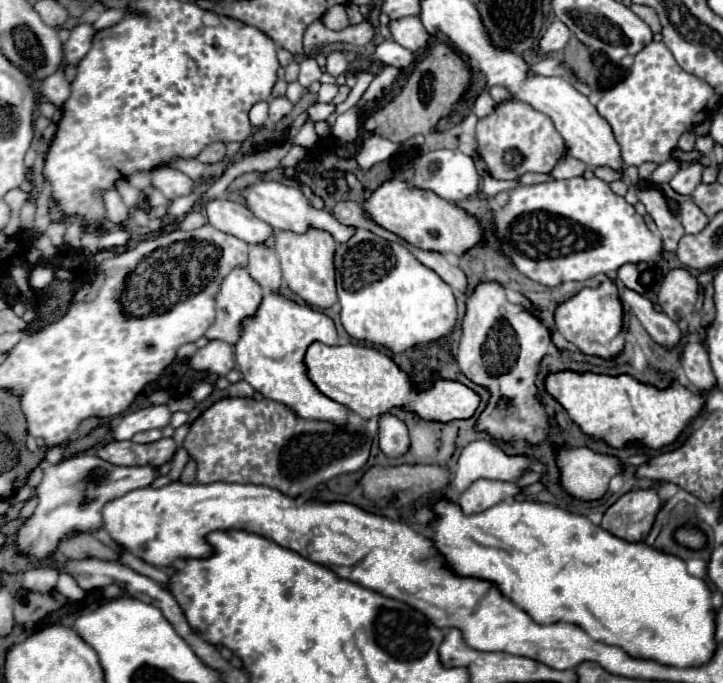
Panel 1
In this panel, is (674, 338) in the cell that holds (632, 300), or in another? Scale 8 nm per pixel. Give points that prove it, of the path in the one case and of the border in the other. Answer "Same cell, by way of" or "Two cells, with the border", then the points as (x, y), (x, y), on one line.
Same cell, by way of (673, 333)

